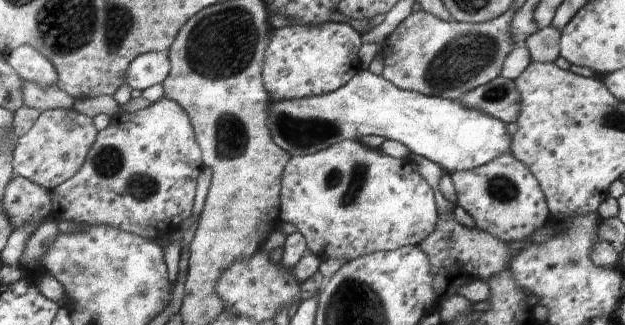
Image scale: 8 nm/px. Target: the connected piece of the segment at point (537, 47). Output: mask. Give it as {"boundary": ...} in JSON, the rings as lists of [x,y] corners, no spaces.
{"boundary":[[[553,26],[539,29],[523,43],[529,50],[532,61],[553,63],[560,56],[560,39],[562,32]]]}

